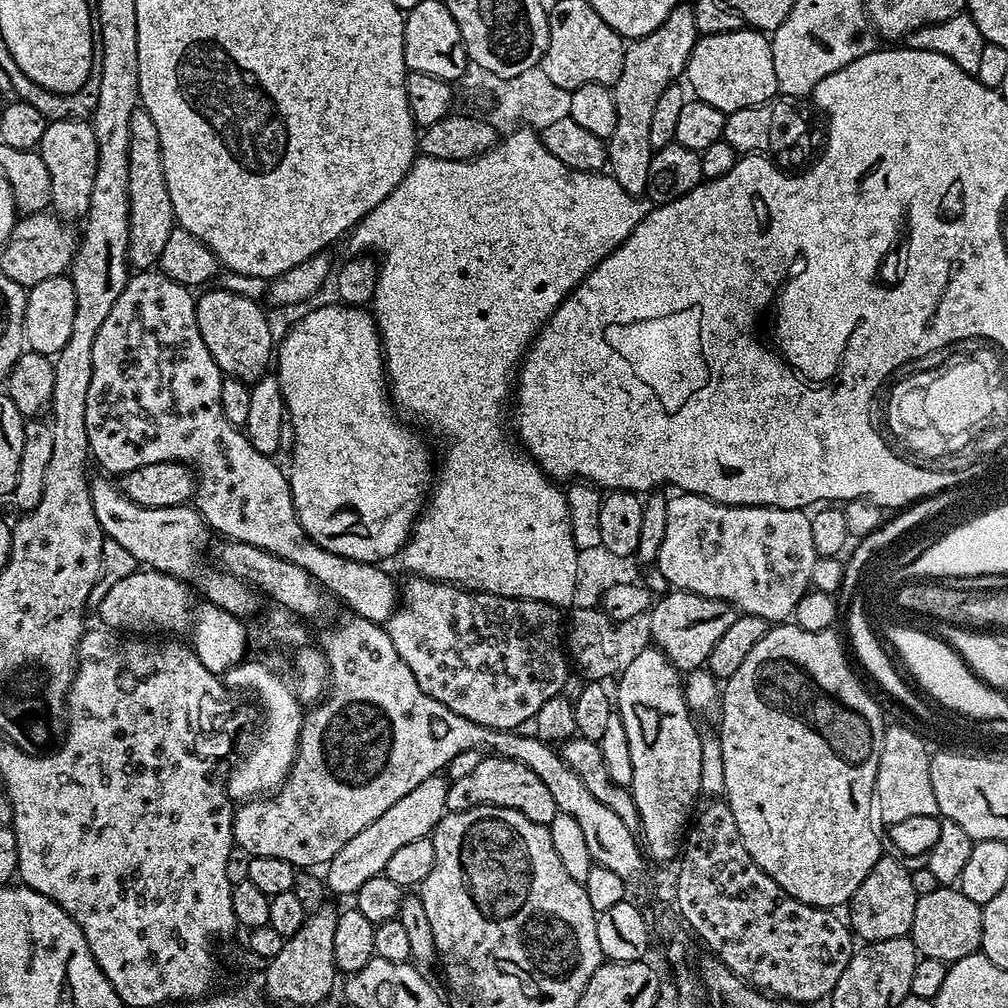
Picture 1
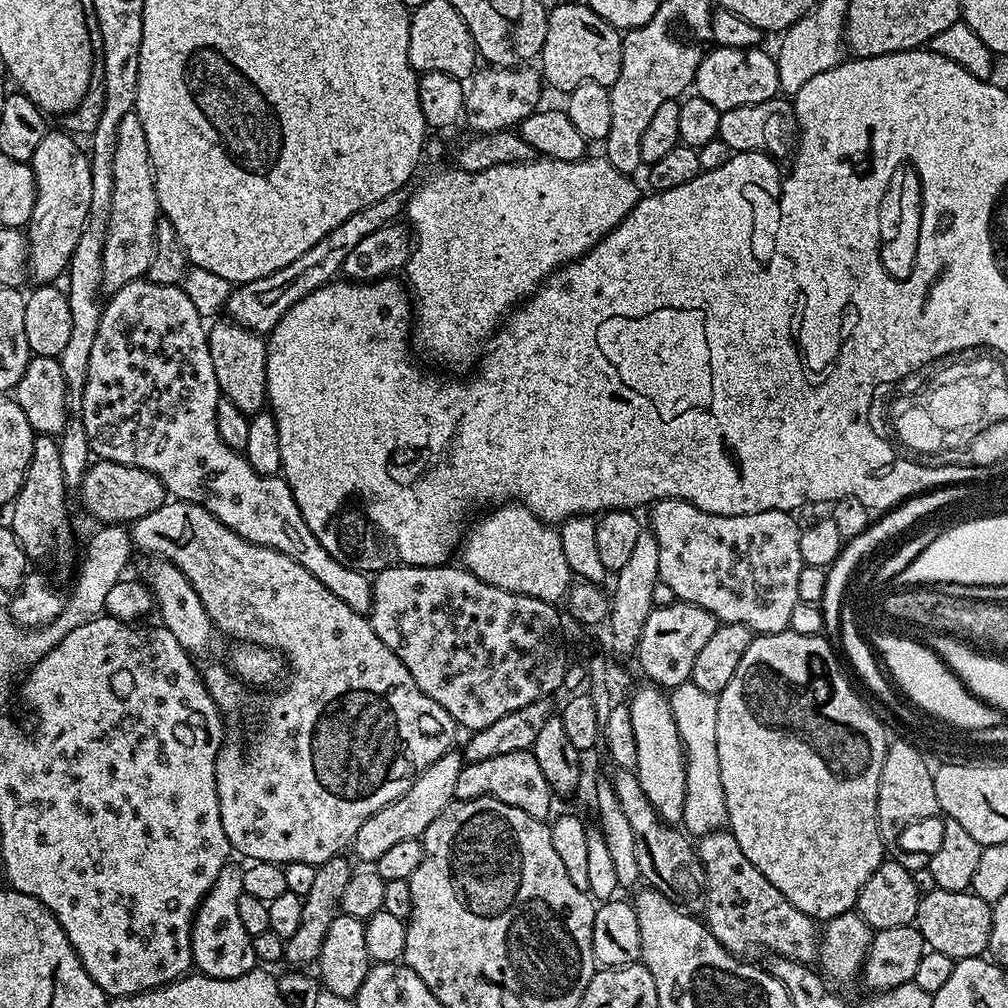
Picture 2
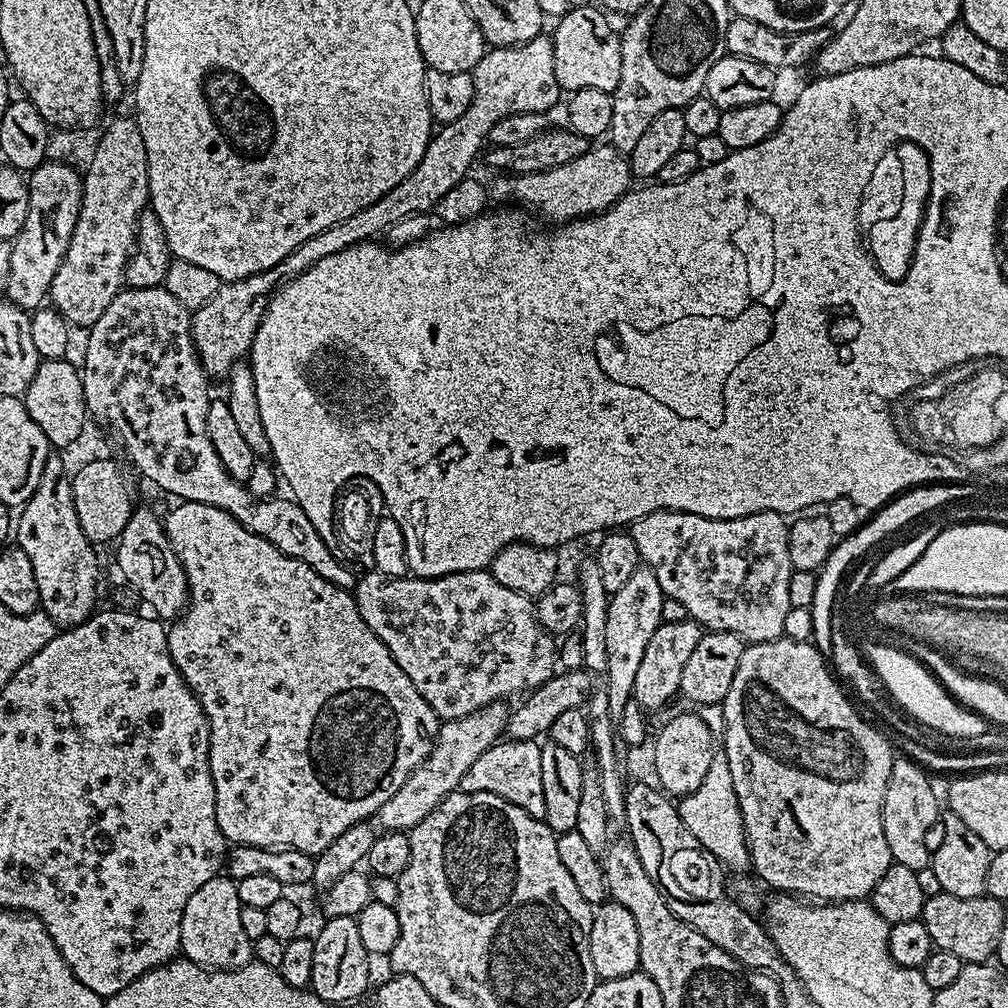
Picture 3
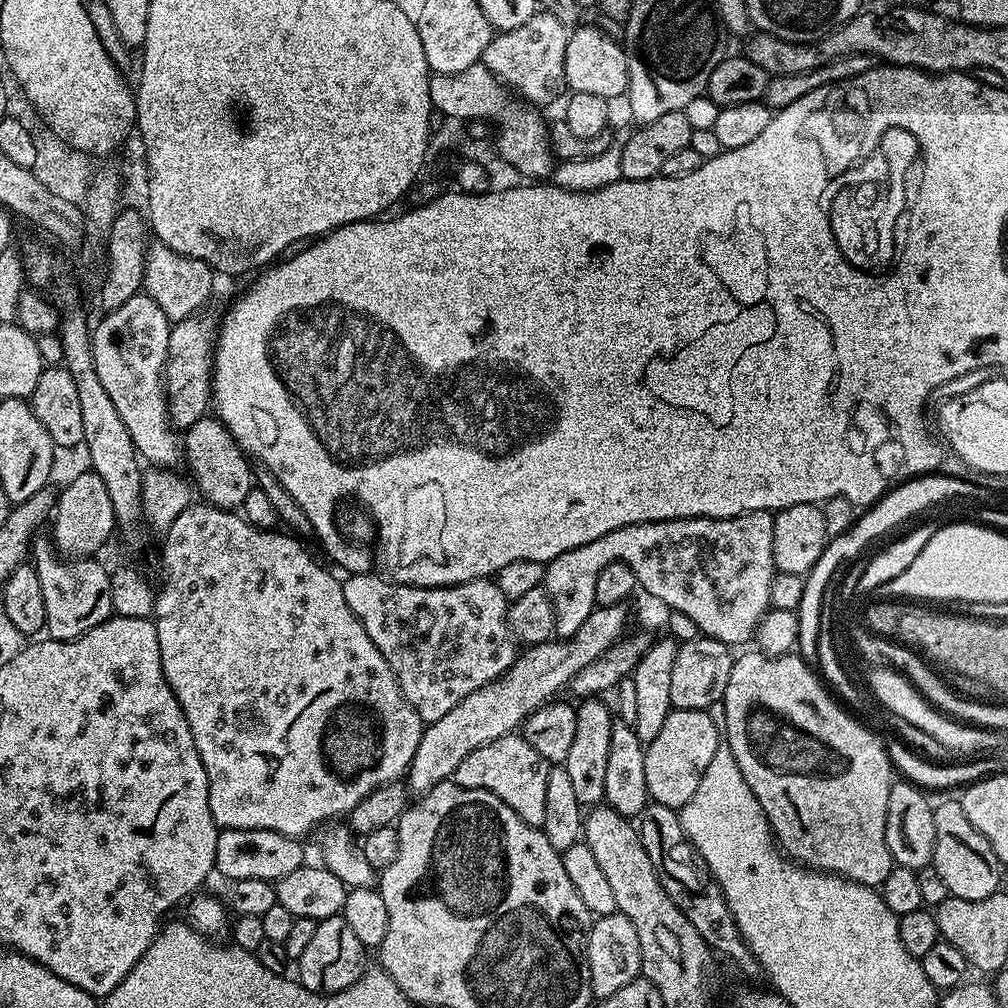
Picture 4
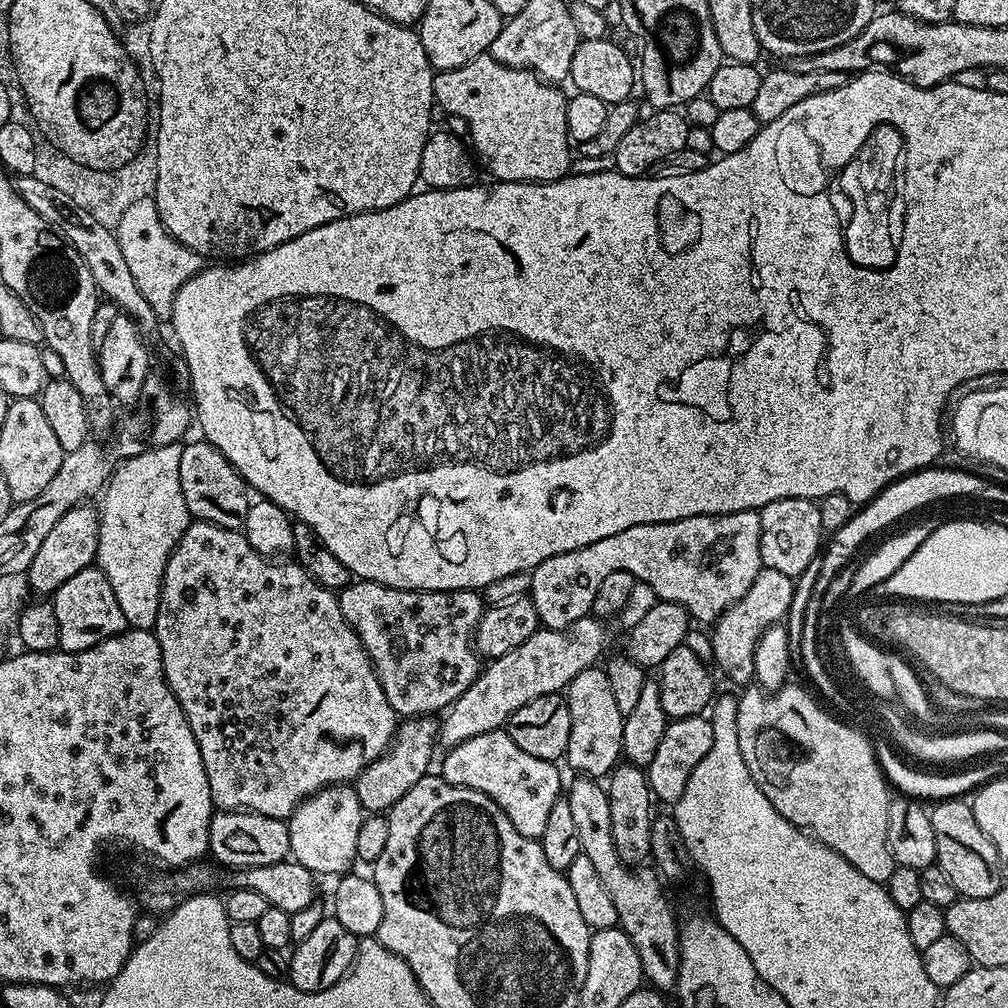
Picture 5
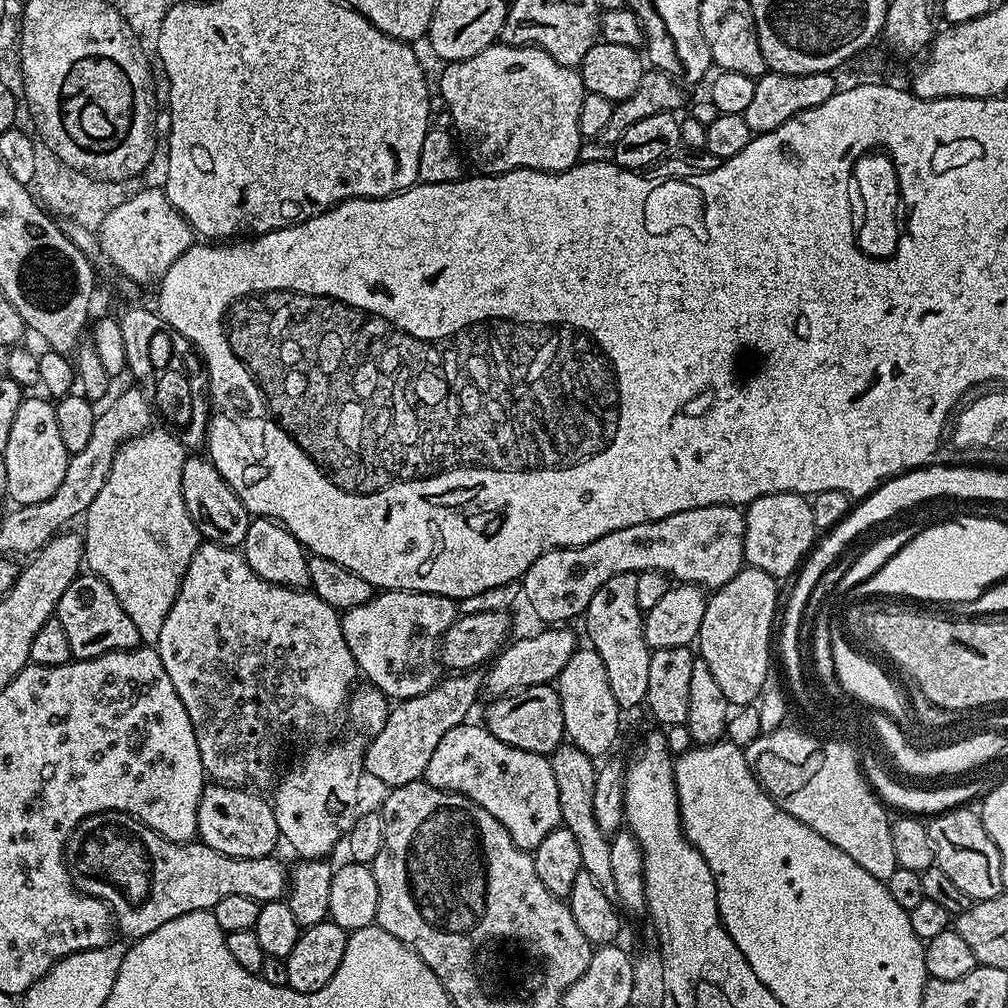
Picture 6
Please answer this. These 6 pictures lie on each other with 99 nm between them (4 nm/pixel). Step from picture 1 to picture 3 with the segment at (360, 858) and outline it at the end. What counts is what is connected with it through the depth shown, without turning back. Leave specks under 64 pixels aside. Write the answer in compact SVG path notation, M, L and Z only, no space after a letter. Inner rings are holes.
M503 699L493 700L474 714L466 714L466 718L443 721L428 757L408 775L402 786L398 786L398 794L381 806L379 827L390 832L408 832L418 826L418 822L422 822L422 818L426 818L426 814L438 807L451 792L457 791L462 774L466 774L466 770L474 766L474 761L505 735L510 708L504 704L507 703Z

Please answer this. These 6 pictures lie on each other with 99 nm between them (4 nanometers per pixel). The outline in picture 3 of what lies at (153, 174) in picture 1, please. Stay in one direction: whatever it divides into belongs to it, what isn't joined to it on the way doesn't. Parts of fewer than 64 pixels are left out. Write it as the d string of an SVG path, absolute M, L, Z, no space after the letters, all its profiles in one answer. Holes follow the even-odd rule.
M117 115L104 129L96 148L91 149L88 169L83 169L82 202L78 222L74 226L74 234L70 238L70 246L64 255L64 264L54 274L54 282L48 291L51 307L64 315L69 325L76 324L83 330L91 329L102 314L106 314L106 306L114 302L114 298L125 287L124 267L136 246L136 223L148 202L148 159L146 158L146 142L142 142L142 130L138 130L135 119L131 115Z

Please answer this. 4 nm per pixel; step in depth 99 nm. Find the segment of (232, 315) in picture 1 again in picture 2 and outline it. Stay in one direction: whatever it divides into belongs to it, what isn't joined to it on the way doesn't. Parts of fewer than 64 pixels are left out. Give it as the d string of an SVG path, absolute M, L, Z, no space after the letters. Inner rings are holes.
M223 322L207 329L210 362L214 362L214 378L218 378L220 395L234 402L249 418L256 415L268 403L266 386L266 354L268 345L265 337L251 332L235 322Z

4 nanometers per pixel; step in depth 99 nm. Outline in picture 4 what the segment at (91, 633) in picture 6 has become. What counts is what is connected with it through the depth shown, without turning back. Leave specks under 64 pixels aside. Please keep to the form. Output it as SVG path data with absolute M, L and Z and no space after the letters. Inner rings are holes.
M40 534L33 539L30 560L42 585L42 602L46 602L44 626L51 639L73 640L113 616L110 594L112 578L109 569L99 564L99 559L65 558L56 551L55 544L47 535Z

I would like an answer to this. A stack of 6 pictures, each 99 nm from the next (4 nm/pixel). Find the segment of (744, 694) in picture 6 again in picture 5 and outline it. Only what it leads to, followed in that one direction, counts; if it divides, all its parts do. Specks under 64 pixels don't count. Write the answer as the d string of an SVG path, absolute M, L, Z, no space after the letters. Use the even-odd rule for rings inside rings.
M761 567L754 586L734 602L711 625L710 635L713 644L713 661L734 683L748 686L754 680L754 650L764 631L772 624L781 623L788 615L791 599L794 598L793 577L781 574L778 570Z

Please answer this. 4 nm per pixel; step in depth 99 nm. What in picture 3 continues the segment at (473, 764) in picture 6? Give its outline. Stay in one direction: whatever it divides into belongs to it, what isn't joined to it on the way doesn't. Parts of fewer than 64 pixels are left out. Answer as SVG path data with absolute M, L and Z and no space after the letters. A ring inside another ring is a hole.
M504 738L486 754L481 754L474 766L462 774L461 792L489 792L530 814L539 820L546 814L546 802L542 791L542 750L536 740Z

